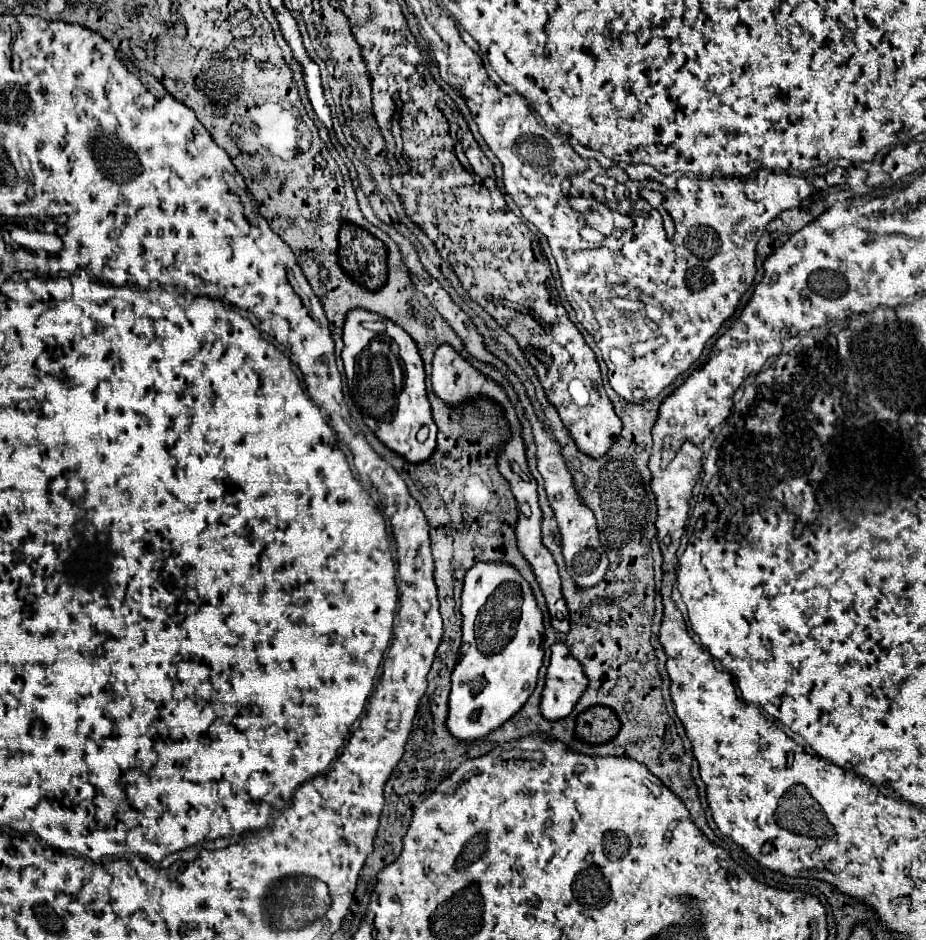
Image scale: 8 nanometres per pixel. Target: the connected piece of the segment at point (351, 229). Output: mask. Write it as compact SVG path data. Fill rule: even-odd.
M344 223L338 235L338 263L364 289L378 291L386 283L386 247L366 229Z

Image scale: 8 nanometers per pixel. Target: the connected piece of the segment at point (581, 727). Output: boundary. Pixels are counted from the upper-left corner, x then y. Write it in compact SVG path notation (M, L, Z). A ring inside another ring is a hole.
M592 707L576 717L576 739L590 745L600 745L616 737L620 721L616 713L608 707Z

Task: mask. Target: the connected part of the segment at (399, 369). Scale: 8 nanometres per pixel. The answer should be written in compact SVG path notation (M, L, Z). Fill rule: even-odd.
M354 309L344 323L344 349L342 349L346 379L350 397L360 407L364 423L378 437L378 441L390 451L398 453L408 463L426 461L436 447L436 425L432 421L430 403L426 397L426 375L422 357L416 349L416 343L404 329L376 317L364 309ZM362 323L374 323L374 329L366 329ZM374 341L384 343L390 351L378 351L376 357L368 357L368 349ZM372 363L384 363L384 367L370 367ZM422 427L430 429L430 435L424 443L416 439Z

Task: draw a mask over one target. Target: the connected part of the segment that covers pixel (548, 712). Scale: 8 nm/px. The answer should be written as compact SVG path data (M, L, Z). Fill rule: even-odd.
M562 641L550 649L552 655L540 699L540 713L548 721L560 721L572 713L574 705L584 693L586 677L580 669L580 663L570 657L570 651Z

